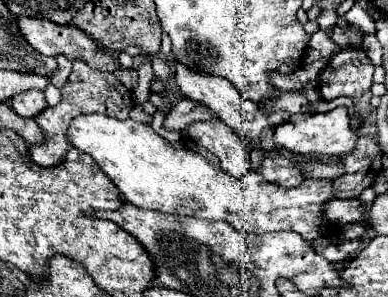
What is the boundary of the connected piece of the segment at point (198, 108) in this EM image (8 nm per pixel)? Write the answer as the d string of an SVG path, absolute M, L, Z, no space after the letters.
M181 99L167 113L165 129L181 131L183 127L187 127L193 121L209 121L209 119L215 119L215 115L209 107L205 107L203 103L193 101L193 99Z

